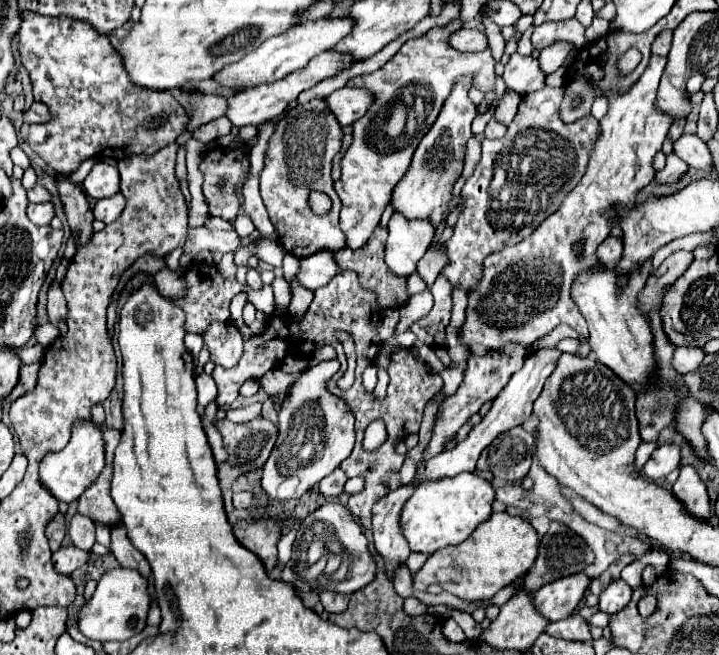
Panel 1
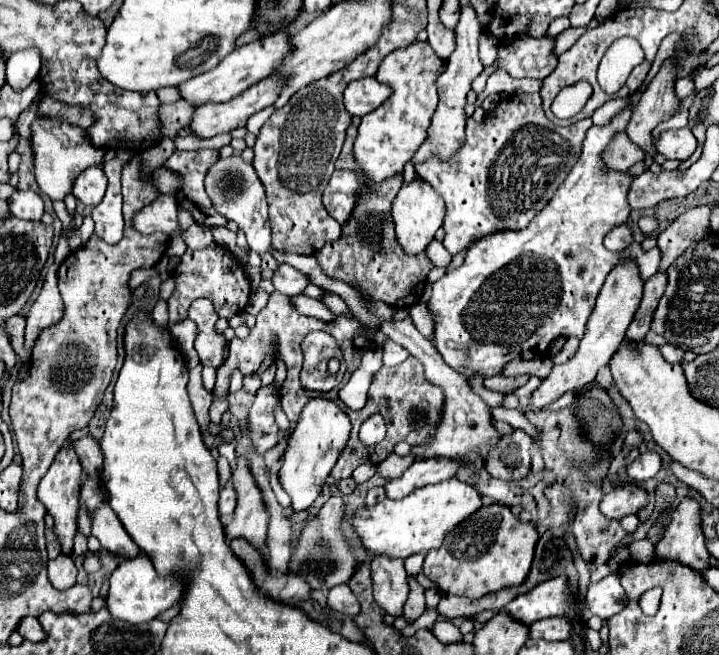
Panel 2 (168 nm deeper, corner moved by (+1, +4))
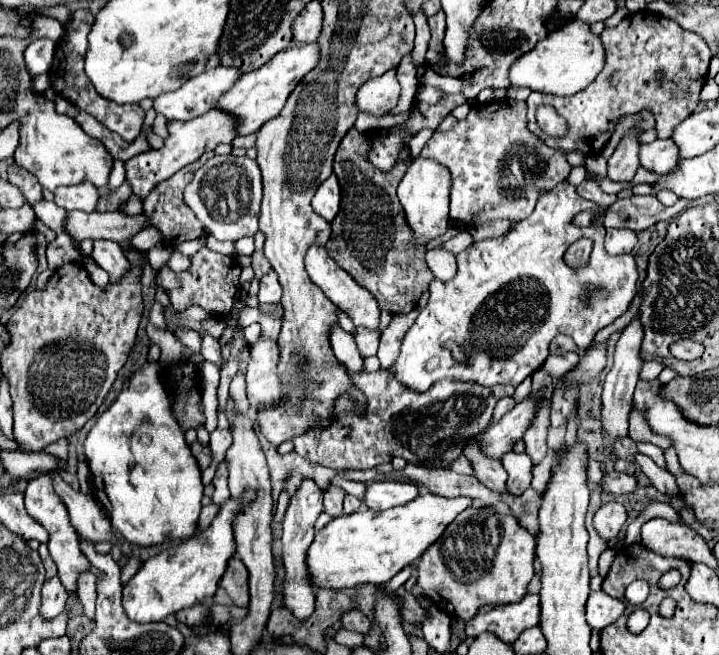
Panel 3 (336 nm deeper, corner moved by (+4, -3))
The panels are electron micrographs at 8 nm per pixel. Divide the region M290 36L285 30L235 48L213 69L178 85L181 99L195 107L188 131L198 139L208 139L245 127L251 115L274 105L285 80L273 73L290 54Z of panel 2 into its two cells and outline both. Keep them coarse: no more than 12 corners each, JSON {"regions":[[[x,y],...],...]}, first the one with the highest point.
{"regions":[[[275,35],[235,48],[213,69],[178,85],[195,108],[230,101],[290,54]],[[267,76],[225,103],[195,108],[188,131],[208,139],[274,105],[285,80]]]}

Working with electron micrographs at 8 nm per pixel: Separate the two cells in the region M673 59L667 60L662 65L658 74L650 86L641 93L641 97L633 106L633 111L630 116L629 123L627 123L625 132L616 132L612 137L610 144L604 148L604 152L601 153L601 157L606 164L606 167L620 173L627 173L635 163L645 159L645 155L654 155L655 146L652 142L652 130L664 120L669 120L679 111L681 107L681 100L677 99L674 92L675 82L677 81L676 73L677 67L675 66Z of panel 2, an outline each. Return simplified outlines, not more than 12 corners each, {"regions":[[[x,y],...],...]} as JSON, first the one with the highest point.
{"regions":[[[664,62],[633,106],[625,133],[652,156],[652,130],[679,111],[677,67]],[[616,132],[601,157],[627,173],[645,154],[625,132]]]}

